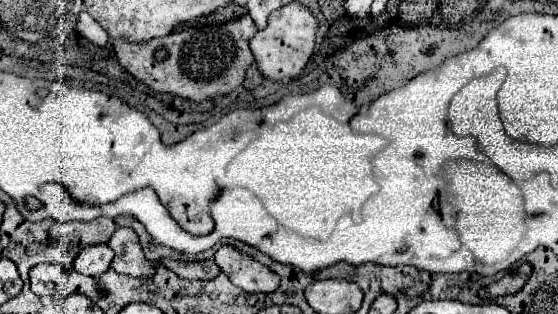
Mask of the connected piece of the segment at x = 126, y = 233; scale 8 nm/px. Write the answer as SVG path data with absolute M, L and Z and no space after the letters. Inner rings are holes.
M118 229L110 237L108 247L116 253L112 261L114 271L132 277L154 277L154 267L144 257L134 229Z

